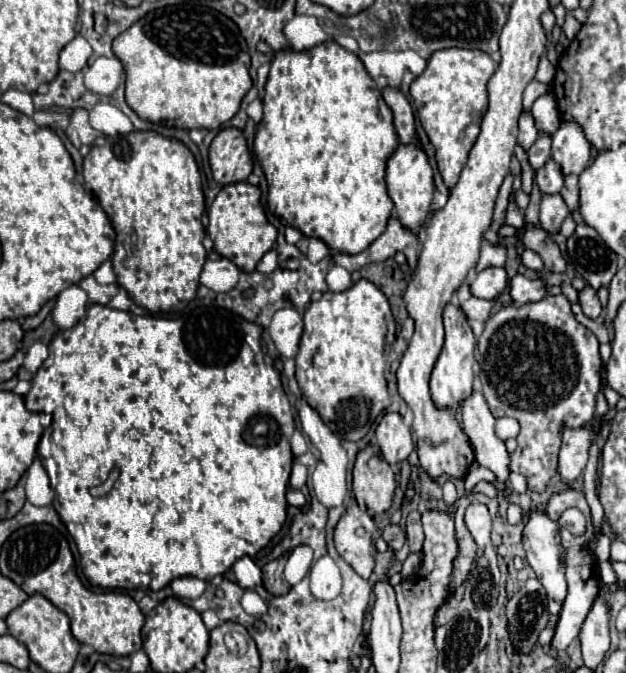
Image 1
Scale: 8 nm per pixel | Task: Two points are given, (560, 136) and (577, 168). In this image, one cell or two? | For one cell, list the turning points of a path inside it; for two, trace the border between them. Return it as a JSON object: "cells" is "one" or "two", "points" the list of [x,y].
{"cells":"one","points":[[560,135],[567,131]]}

